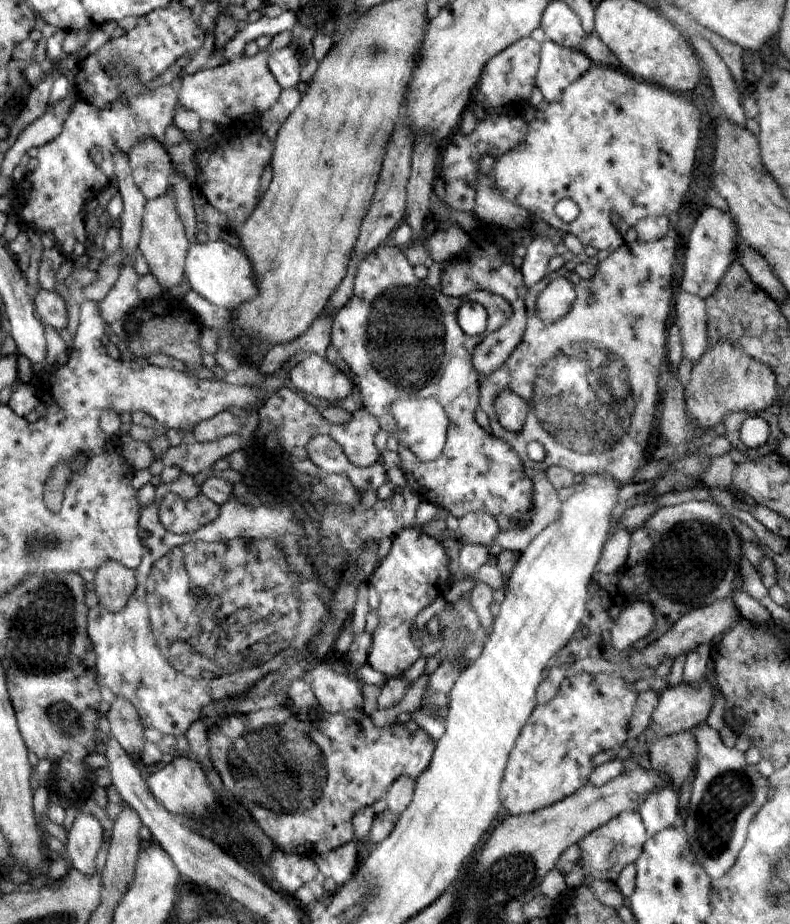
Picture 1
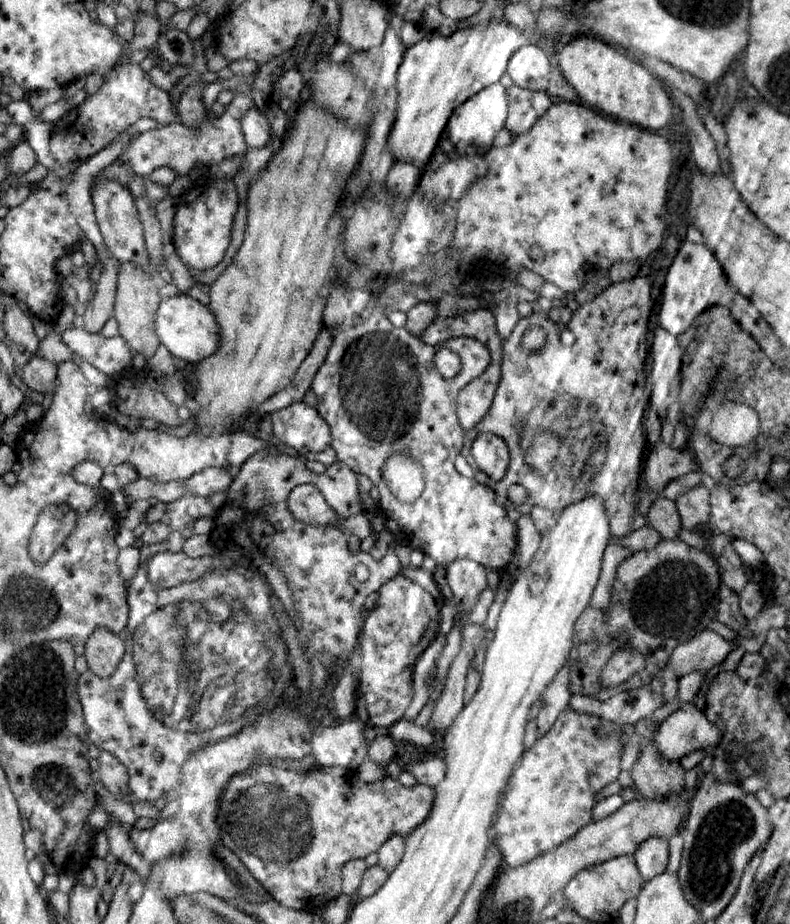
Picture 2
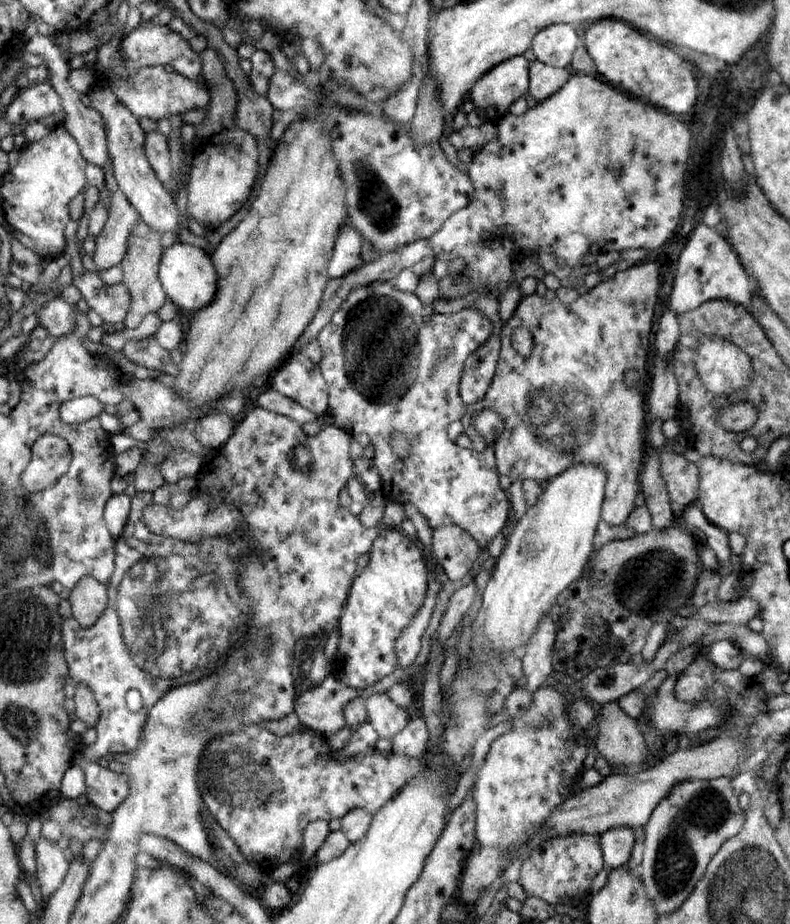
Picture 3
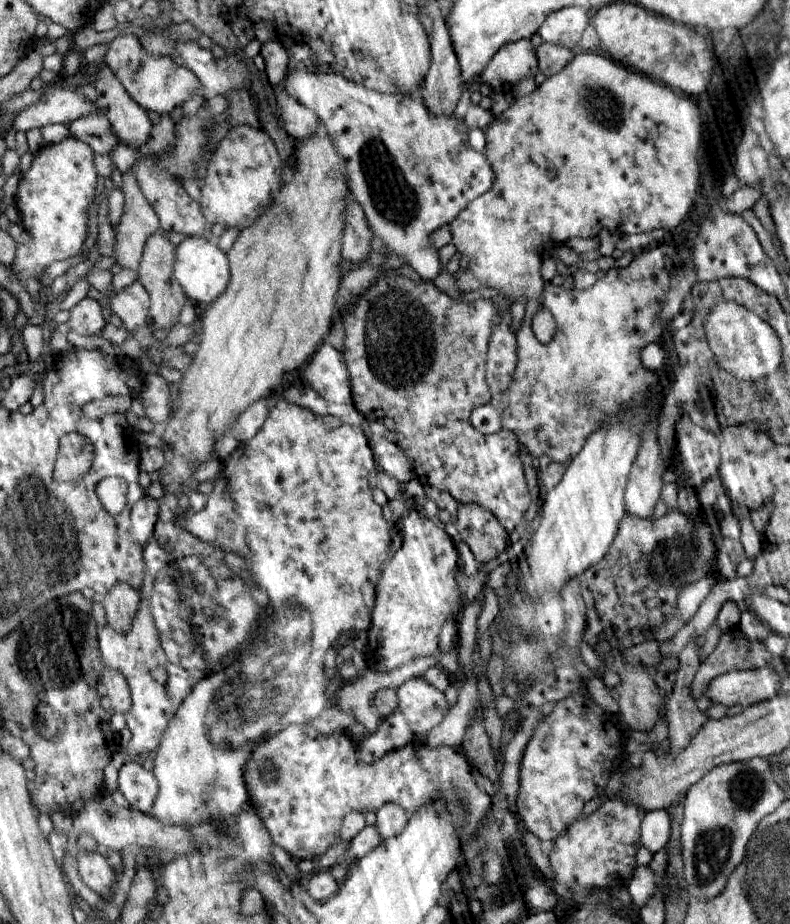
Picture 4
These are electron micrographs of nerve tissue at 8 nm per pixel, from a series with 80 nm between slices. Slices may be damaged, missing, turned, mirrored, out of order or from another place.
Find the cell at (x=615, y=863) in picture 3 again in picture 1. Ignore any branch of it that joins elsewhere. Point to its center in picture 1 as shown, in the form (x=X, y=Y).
(x=659, y=811)

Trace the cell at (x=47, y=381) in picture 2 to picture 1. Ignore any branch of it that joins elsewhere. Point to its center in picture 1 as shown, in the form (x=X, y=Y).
(x=51, y=307)

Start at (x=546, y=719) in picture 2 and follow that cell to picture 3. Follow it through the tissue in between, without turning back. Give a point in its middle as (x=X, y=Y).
(x=537, y=665)

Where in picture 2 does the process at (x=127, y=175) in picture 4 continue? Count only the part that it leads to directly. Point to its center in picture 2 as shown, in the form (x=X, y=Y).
(x=97, y=313)

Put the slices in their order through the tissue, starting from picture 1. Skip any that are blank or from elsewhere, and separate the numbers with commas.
1, 2, 3, 4

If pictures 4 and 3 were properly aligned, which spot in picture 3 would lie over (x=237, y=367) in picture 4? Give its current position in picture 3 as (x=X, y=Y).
(x=216, y=373)

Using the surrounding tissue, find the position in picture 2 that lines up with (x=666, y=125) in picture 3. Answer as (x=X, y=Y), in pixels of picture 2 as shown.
(x=647, y=142)

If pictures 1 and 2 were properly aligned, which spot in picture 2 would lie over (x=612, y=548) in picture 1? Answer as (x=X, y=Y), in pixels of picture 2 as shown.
(x=597, y=589)

